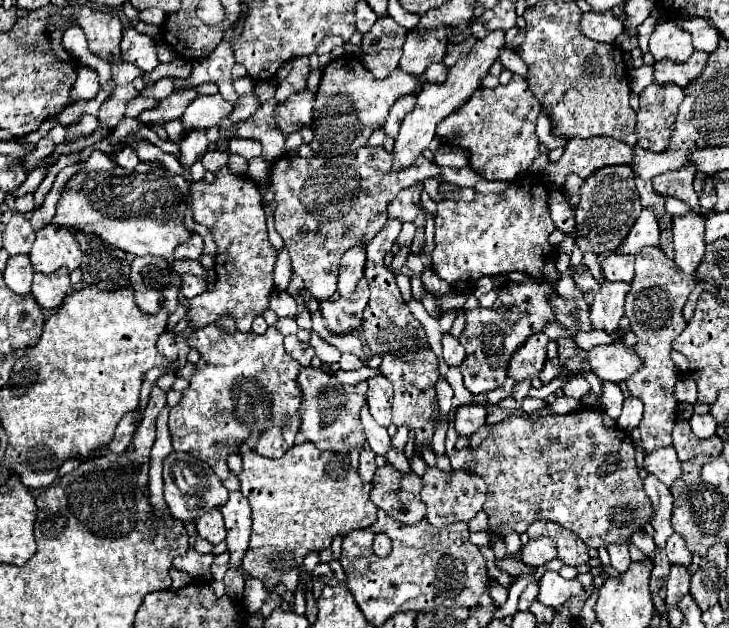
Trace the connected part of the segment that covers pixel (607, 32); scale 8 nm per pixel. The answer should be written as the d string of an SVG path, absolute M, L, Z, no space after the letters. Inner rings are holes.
M584 13L580 21L580 29L586 37L602 43L614 43L616 37L624 31L622 21L610 13Z

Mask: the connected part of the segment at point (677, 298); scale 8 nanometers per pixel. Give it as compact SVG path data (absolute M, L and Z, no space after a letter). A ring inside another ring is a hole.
M644 247L636 253L634 271L632 291L626 297L624 309L632 331L638 335L636 353L642 359L642 367L630 375L626 385L630 395L644 403L644 417L640 421L642 447L644 451L654 451L658 447L672 447L672 429L678 413L678 403L672 395L672 389L678 381L678 369L670 359L670 351L672 341L686 327L682 307L696 287L696 281L694 277L682 277L682 273L674 269L674 261L668 259L660 247Z

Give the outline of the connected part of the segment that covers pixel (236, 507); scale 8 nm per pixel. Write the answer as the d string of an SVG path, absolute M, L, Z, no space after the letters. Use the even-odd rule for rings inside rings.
M234 491L228 495L228 501L218 509L224 515L224 523L228 529L226 543L230 551L230 567L238 567L250 541L250 505L240 491Z

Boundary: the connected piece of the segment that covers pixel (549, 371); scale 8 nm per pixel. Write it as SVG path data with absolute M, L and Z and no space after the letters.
M550 339L550 345L546 347L546 365L538 377L542 379L542 383L550 383L556 377L558 369L560 369L560 361L558 361L558 353L556 353L556 341Z

